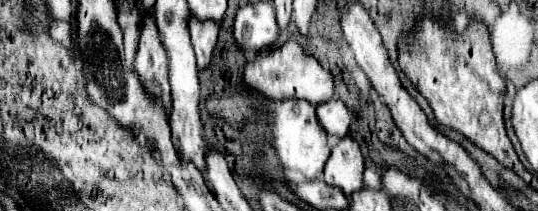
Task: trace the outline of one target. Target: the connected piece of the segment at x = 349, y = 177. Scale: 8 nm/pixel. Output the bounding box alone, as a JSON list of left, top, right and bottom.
[323,137,365,195]

